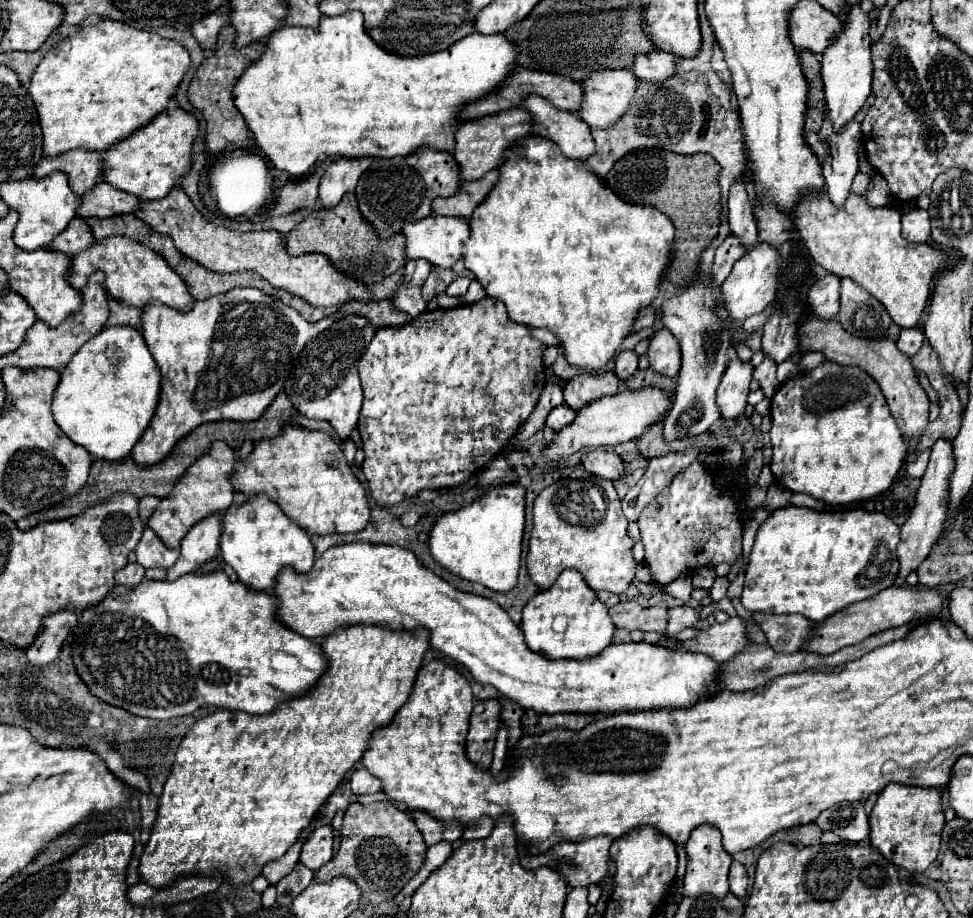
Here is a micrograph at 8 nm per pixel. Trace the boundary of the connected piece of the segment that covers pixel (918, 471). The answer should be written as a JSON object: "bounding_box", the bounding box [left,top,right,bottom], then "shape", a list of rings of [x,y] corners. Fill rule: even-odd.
{"bounding_box":[905,449,930,478],"shape":[[[930,449],[922,452],[915,462],[907,464],[905,473],[914,478],[922,478],[927,468],[930,454]]]}

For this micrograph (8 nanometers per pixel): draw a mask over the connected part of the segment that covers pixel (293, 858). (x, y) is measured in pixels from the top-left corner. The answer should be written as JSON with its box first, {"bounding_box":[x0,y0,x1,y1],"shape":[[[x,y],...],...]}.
{"bounding_box":[263,828,309,884],"shape":[[[309,828],[299,836],[297,844],[293,844],[293,846],[289,848],[289,852],[287,852],[281,860],[275,860],[275,862],[271,862],[271,864],[267,864],[267,866],[263,868],[263,876],[267,876],[271,884],[277,884],[277,882],[279,882],[279,878],[283,878],[285,874],[289,874],[289,872],[291,872],[291,868],[299,862],[301,844],[303,844],[303,840],[307,838],[307,834],[309,834]]]}

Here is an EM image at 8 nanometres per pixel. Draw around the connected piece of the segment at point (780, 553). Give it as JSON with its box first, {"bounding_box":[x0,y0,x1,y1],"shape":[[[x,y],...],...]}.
{"bounding_box":[741,506,899,622],"shape":[[[785,506],[771,512],[759,526],[753,550],[749,554],[749,564],[745,570],[745,586],[741,594],[741,604],[749,612],[767,614],[803,614],[813,622],[823,622],[835,612],[847,606],[867,600],[881,590],[889,588],[897,576],[897,548],[899,526],[889,520],[883,512],[869,512],[865,508],[849,510],[827,510],[817,512],[811,508]]]}

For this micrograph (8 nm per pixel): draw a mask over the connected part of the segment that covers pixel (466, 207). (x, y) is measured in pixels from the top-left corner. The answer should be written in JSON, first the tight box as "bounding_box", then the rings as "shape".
{"bounding_box":[433,170,499,218],"shape":[[[499,170],[487,172],[481,180],[461,184],[459,192],[451,198],[437,198],[433,200],[433,212],[439,216],[463,216],[471,218],[473,210],[487,198],[491,188],[499,182]]]}

